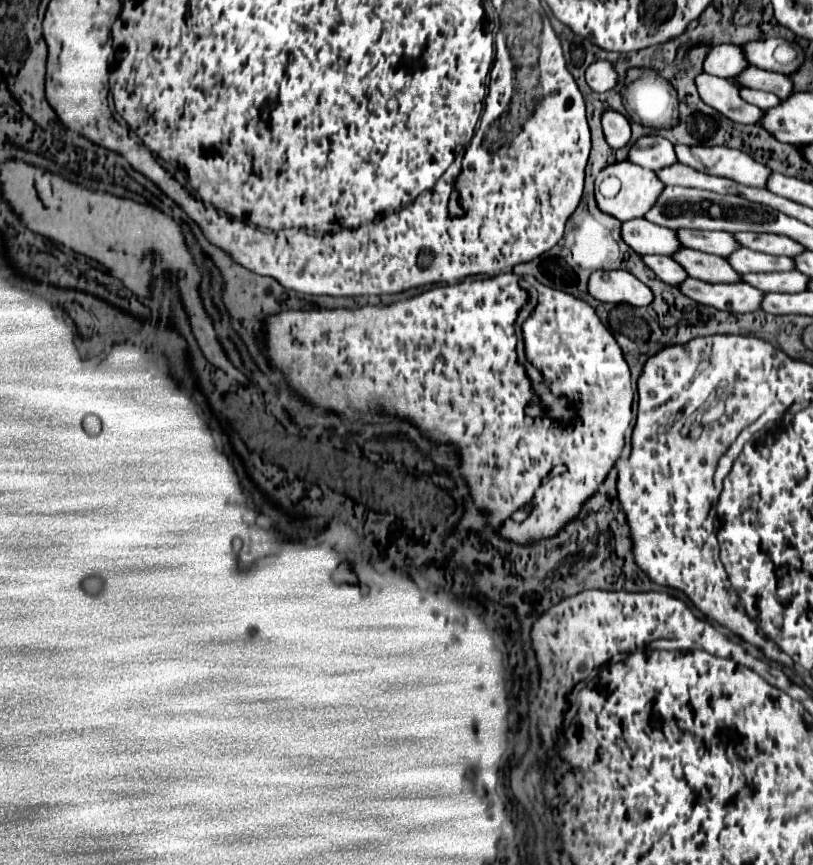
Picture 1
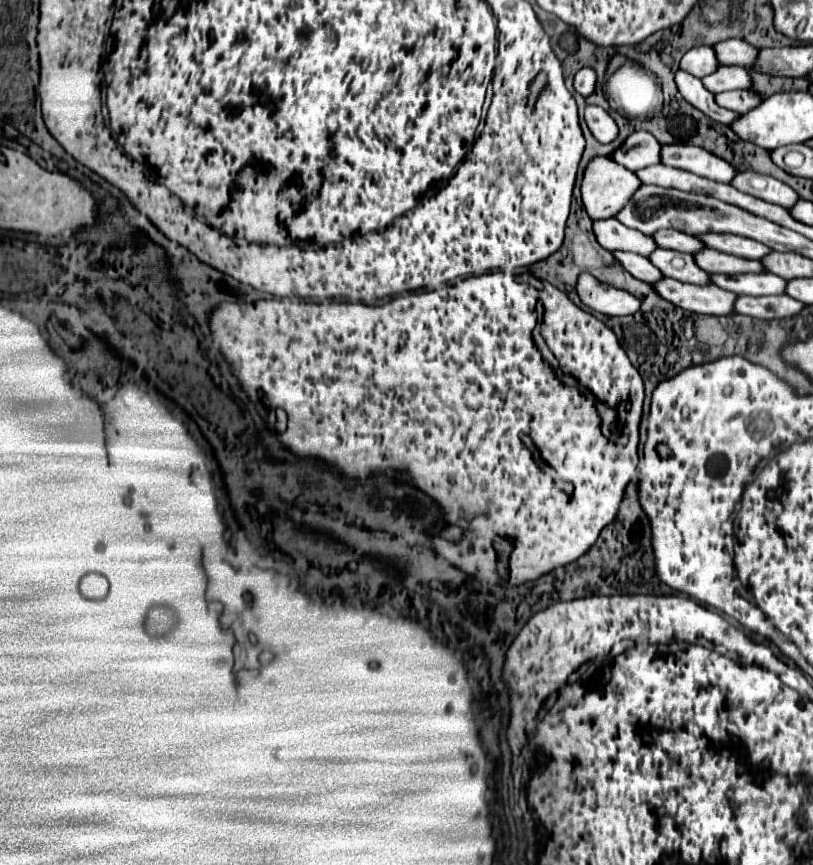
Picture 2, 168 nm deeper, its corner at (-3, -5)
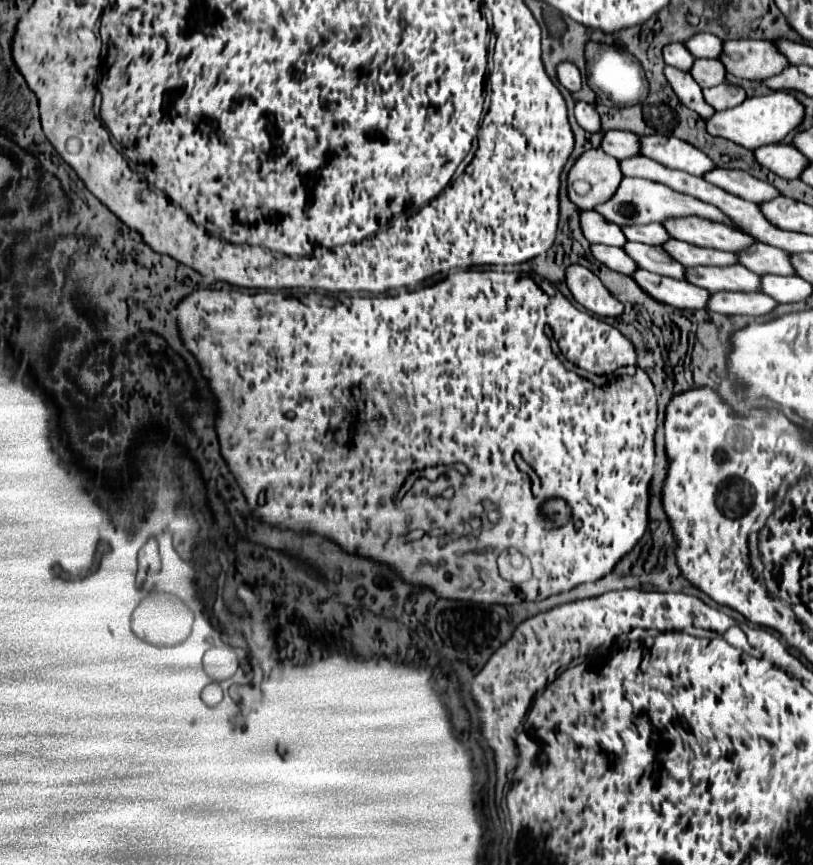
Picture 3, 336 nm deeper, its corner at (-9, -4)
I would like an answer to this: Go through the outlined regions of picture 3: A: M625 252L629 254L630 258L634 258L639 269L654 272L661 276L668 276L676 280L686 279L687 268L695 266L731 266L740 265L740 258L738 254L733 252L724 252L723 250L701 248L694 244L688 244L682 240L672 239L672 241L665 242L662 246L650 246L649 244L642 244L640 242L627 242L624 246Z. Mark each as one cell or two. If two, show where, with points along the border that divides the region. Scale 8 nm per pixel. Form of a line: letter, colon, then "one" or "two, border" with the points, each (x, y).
A: two, border (661, 247), (674, 257), (686, 268)

